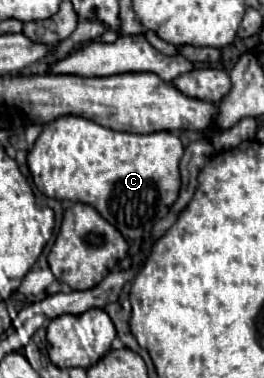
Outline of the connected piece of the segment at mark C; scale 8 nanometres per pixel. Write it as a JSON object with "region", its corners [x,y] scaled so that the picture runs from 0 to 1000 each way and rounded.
{"region":[[[246,304],[163,336],[155,357],[140,362],[125,394],[102,410],[102,431],[125,463],[125,484],[155,511],[208,526],[345,537],[436,606],[458,611],[473,632],[534,638],[572,622],[580,595],[640,563],[640,548],[678,521],[686,410],[693,410],[693,384],[678,362],[655,352],[633,352],[633,347],[564,352],[564,357],[458,352],[458,347],[383,336],[314,310]]]}

